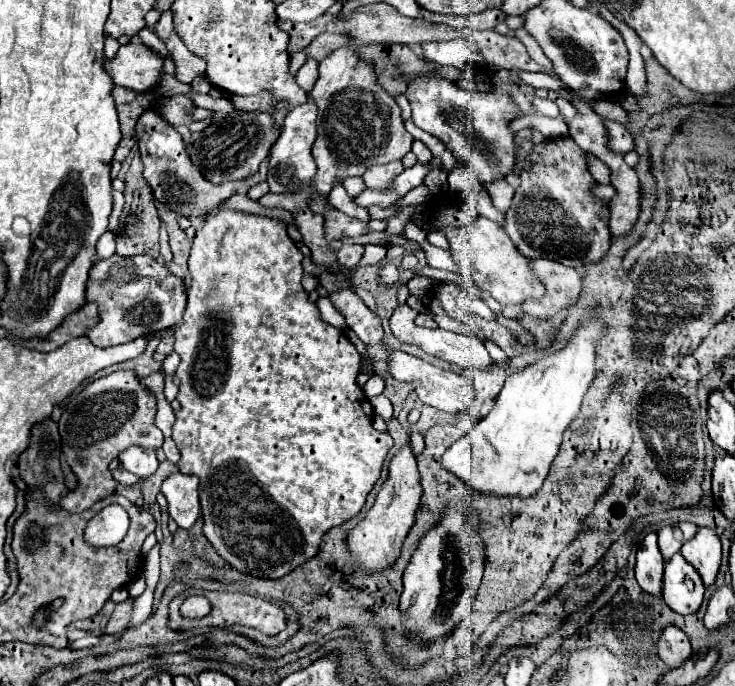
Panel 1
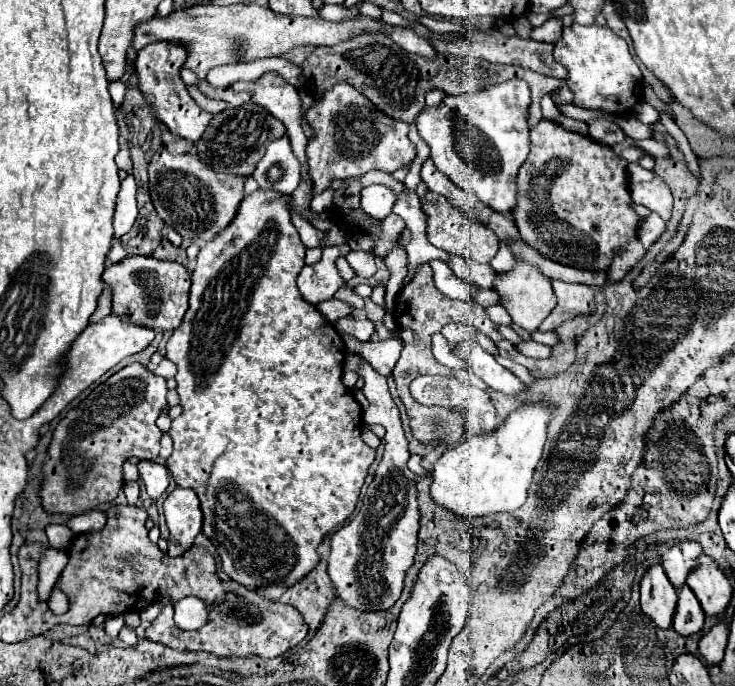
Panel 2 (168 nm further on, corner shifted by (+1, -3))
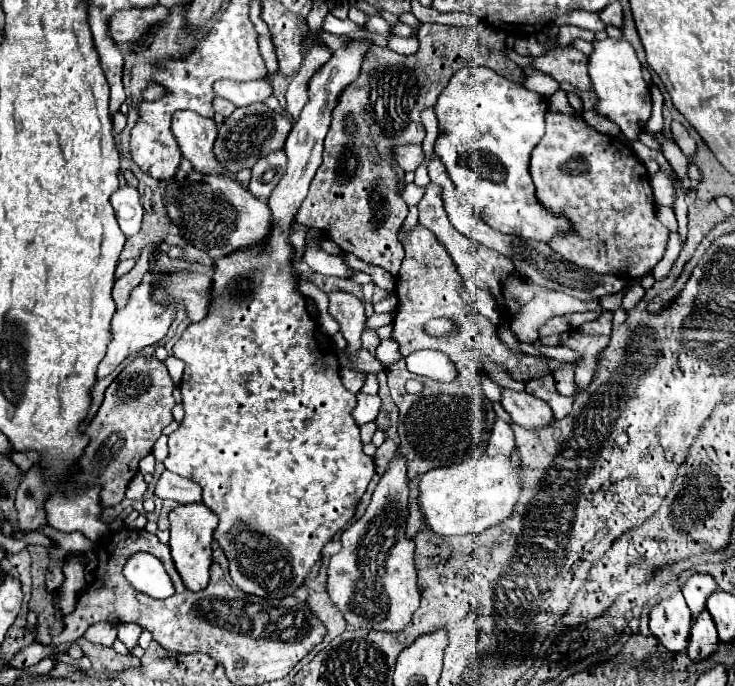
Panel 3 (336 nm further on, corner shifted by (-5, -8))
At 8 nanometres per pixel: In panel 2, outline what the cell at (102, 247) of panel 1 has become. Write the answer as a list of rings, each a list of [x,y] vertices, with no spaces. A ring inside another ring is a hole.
[[[127,176],[121,182],[121,190],[115,200],[115,216],[113,216],[114,238],[118,239],[127,234],[135,220],[137,220],[137,202],[135,202],[135,180],[133,176]]]

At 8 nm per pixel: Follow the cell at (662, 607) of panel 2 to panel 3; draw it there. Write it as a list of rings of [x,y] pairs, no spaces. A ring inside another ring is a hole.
[[[677,589],[669,597],[653,605],[649,615],[649,629],[667,649],[683,651],[685,643],[689,641],[691,621],[693,621],[693,615],[681,591]]]

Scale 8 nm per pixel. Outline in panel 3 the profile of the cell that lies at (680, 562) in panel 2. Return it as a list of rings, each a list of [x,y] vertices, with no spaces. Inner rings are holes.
[[[693,573],[685,579],[681,591],[683,591],[683,597],[685,597],[689,609],[693,611],[693,615],[697,611],[701,611],[701,607],[705,607],[705,599],[707,599],[709,591],[713,591],[713,587],[717,587],[717,583],[709,573]]]

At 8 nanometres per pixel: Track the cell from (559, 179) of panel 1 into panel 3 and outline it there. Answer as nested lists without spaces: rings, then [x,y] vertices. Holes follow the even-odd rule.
[[[547,113],[545,125],[547,131],[531,155],[531,177],[537,189],[535,195],[547,211],[557,217],[565,217],[571,223],[567,233],[549,239],[547,245],[567,261],[595,273],[617,275],[623,279],[643,277],[657,261],[661,261],[669,235],[669,229],[655,217],[655,203],[645,165],[625,143],[597,133],[585,121],[573,121],[573,117],[561,113]]]

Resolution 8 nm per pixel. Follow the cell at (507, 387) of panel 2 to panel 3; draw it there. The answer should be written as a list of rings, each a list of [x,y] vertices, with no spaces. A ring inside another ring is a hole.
[[[501,387],[501,405],[511,415],[511,419],[525,429],[543,427],[553,421],[551,407],[545,401],[529,395],[527,391]]]

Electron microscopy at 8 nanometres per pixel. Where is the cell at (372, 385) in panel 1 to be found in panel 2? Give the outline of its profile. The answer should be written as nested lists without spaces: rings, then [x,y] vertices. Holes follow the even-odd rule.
[[[391,330],[391,336],[381,340],[381,342],[359,342],[349,334],[343,334],[343,340],[347,342],[351,350],[363,352],[363,358],[381,374],[389,376],[391,370],[395,368],[399,354],[403,350],[403,340],[399,336],[399,330]]]

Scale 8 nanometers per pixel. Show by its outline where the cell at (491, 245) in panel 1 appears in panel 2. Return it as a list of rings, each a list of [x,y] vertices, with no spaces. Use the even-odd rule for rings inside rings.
[[[517,262],[515,268],[507,274],[497,274],[495,292],[499,292],[499,296],[503,300],[503,308],[513,318],[513,324],[517,324],[529,332],[537,330],[537,326],[547,318],[547,314],[557,306],[557,298],[551,288],[551,282],[539,272],[537,266],[523,264],[523,262]]]

